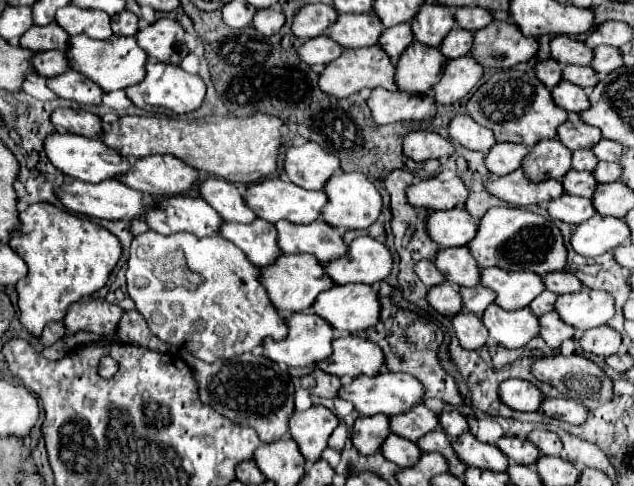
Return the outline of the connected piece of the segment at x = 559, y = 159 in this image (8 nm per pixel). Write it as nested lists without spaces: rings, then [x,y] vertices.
[[[558,138],[544,140],[532,148],[528,158],[524,158],[522,168],[536,182],[546,178],[560,180],[572,168],[572,152]]]

